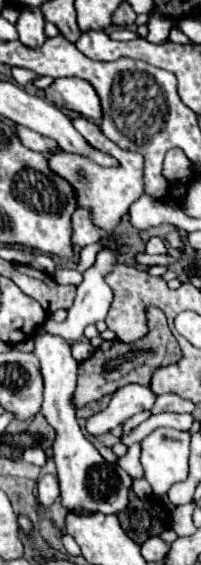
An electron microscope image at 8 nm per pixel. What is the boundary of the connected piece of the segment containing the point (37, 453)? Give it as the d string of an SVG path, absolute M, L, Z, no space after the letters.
M28 448L26 452L24 452L24 460L26 462L30 462L30 464L36 464L36 466L46 466L46 462L48 462L48 458L46 458L46 454L44 454L44 450L42 448Z

